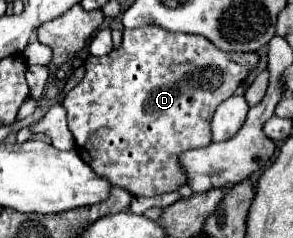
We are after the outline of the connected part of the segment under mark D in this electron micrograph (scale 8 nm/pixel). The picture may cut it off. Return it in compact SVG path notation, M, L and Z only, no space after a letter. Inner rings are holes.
M156 26L124 30L122 34L124 40L118 50L86 58L84 78L62 102L68 110L68 128L74 134L76 152L100 178L106 178L112 186L134 192L134 196L176 192L186 182L178 156L186 150L210 144L210 120L214 110L232 96L252 66L258 64L258 56L254 52L222 52L196 34L166 32Z

